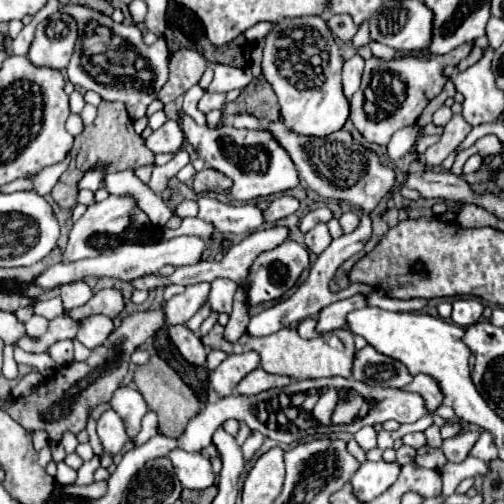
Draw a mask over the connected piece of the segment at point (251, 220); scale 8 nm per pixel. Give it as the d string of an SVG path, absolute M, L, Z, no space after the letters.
M198 196L198 218L214 226L214 234L250 234L264 226L264 212L256 204L222 204L210 196Z

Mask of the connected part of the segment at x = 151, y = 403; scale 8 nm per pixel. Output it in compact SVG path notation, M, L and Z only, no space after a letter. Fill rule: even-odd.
M154 354L148 364L138 366L134 370L134 384L138 386L140 394L144 396L146 404L150 410L154 410L158 414L158 430L164 436L180 436L182 430L186 428L188 420L192 416L198 414L200 408L200 400L196 398L196 394L192 392L190 386L186 386L182 382L182 378L168 366L168 362L164 358L160 358L158 354Z

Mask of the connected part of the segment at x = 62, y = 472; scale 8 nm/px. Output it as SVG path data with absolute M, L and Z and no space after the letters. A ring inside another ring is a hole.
M60 462L58 464L56 482L60 482L60 484L74 484L76 482L76 472L72 468L68 468L64 462Z

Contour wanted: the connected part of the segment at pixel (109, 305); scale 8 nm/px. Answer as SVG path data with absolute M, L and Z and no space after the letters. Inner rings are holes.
M106 288L106 290L96 292L84 306L68 312L68 316L72 320L78 320L78 322L82 322L84 318L94 316L94 314L104 314L108 318L116 318L124 310L124 304L126 304L126 300L124 300L120 290Z

